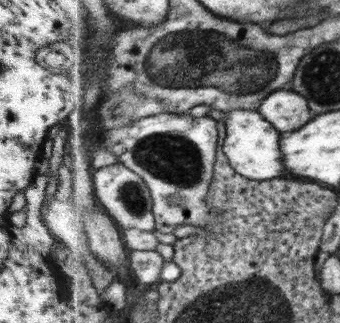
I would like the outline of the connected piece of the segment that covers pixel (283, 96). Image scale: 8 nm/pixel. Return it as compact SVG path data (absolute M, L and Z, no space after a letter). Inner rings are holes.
M277 90L269 94L260 105L259 111L281 134L290 134L302 128L316 116L312 114L304 96L290 90Z

